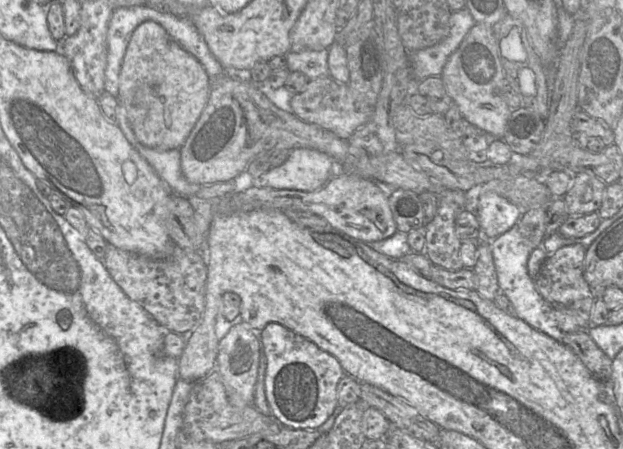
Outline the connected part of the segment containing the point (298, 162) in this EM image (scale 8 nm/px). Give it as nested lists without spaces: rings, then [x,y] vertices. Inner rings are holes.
[[[310,148],[291,150],[288,159],[260,176],[255,186],[275,190],[313,192],[332,177],[333,159],[328,154]]]

